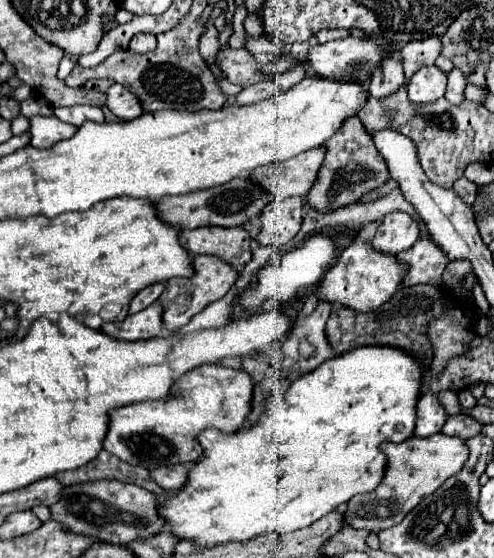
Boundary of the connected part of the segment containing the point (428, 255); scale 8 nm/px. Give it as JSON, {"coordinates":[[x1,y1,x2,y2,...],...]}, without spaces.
{"coordinates":[[422,237,410,247,396,255,398,263,406,265,402,285,442,285,442,273,448,265,444,251,432,243,430,237]]}

